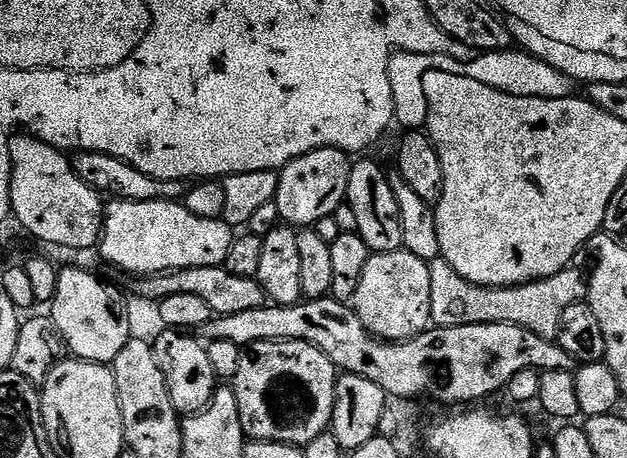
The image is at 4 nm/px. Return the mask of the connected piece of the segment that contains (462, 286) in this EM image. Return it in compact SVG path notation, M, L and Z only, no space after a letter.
M446 259L433 260L431 273L431 323L435 327L506 323L519 325L544 339L556 340L559 321L569 306L588 296L589 284L584 274L566 269L536 283L521 283L517 287L480 287L455 273Z

